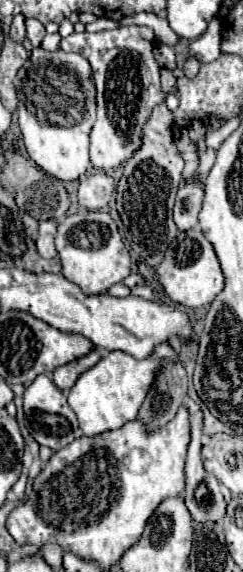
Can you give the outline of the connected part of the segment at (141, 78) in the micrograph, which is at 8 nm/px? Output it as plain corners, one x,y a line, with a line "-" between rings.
120,26
115,31
97,31
97,33
71,33
69,37
61,39
61,49
81,53
89,59
93,69
93,81
97,85
97,119
91,131
91,163
99,171
113,171
119,167
119,163
127,161
137,145
141,145
141,127
145,125
149,111
153,105
161,101
159,91
159,75
147,67
143,61
143,53
153,53
156,45
156,37
153,30
145,26

